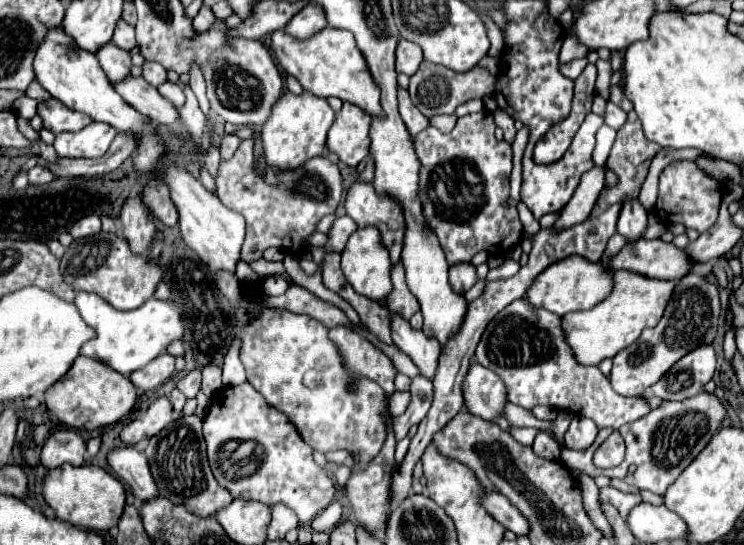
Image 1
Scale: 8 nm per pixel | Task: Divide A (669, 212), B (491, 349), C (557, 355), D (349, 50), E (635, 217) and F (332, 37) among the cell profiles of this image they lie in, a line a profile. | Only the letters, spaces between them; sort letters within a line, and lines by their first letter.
A
B C
D F
E

